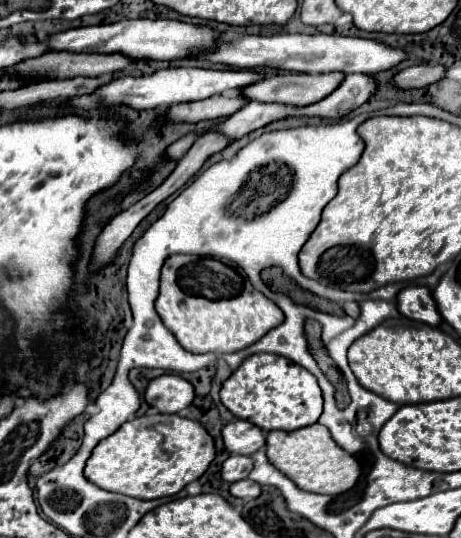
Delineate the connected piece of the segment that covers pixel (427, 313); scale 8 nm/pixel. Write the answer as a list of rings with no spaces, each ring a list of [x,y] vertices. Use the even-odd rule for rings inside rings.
[[[405,287],[397,295],[397,309],[403,317],[411,321],[419,321],[431,327],[439,327],[441,315],[433,301],[433,295],[427,287]]]

